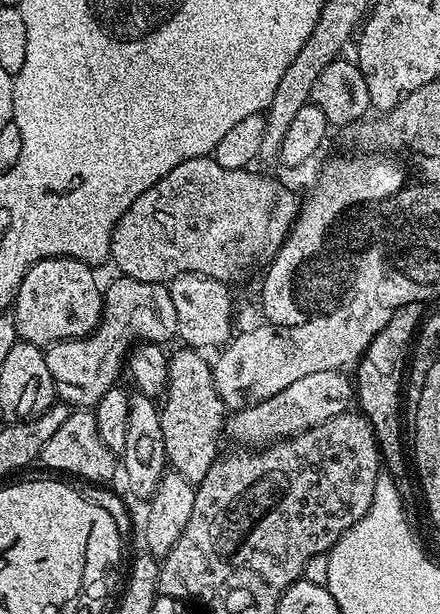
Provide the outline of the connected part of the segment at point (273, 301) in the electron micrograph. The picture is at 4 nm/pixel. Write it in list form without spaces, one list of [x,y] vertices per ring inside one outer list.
[[[362,153],[336,157],[324,165],[312,194],[303,198],[295,224],[292,225],[284,245],[276,253],[275,259],[268,262],[264,273],[264,286],[260,289],[260,309],[264,312],[263,320],[269,325],[297,325],[300,323],[300,309],[292,305],[292,293],[288,289],[288,281],[292,277],[292,269],[296,269],[296,261],[304,257],[304,253],[312,253],[316,245],[320,245],[320,229],[332,221],[332,213],[344,205],[344,201],[356,201],[356,197],[368,197],[374,203],[391,198],[393,193],[403,189],[406,184],[404,169],[395,161],[395,156],[383,153]]]

